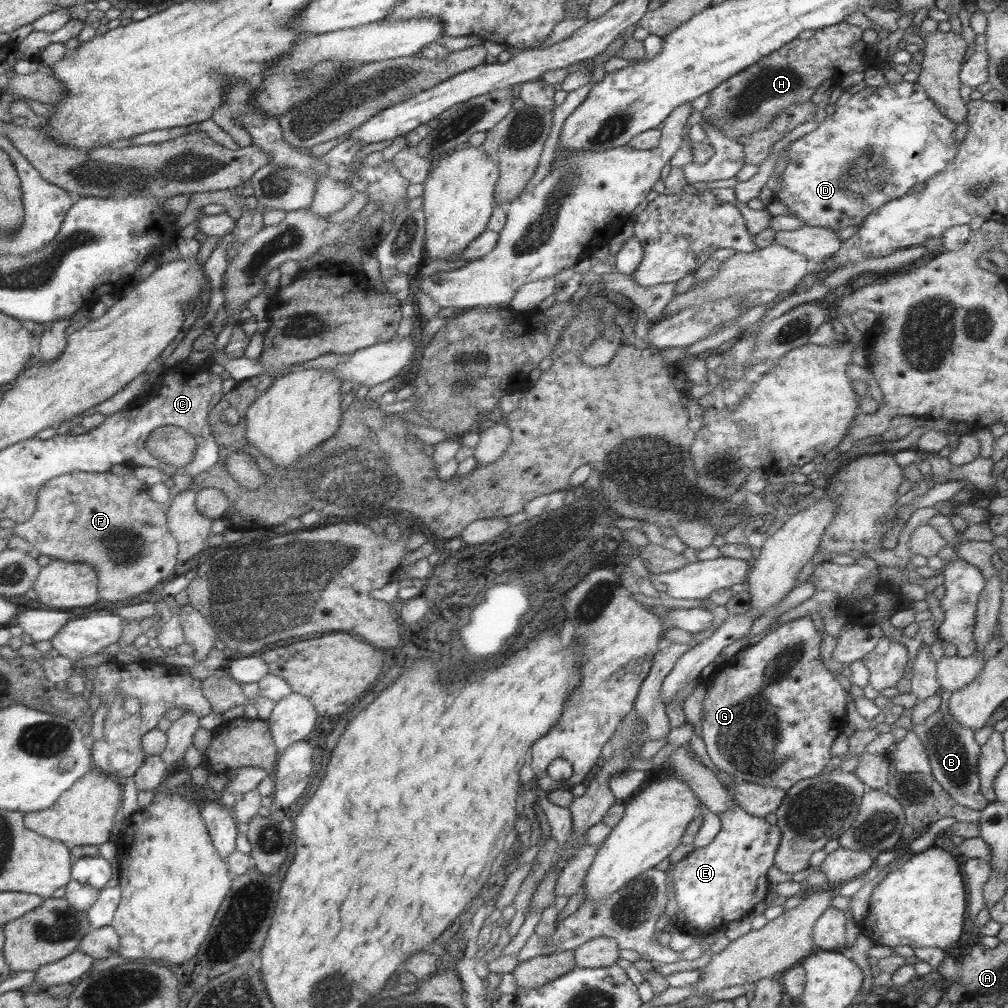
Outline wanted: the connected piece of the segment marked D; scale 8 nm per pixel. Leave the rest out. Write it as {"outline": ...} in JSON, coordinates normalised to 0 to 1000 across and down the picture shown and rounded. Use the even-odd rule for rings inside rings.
{"outline":[[[884,76],[876,85],[857,86],[845,93],[837,104],[828,106],[826,113],[820,114],[813,123],[809,123],[806,130],[784,141],[781,163],[774,173],[773,192],[767,195],[767,199],[779,204],[785,216],[789,215],[803,225],[832,228],[841,224],[851,224],[858,218],[858,214],[870,209],[876,202],[898,193],[906,183],[918,183],[931,171],[938,169],[949,153],[950,141],[945,138],[948,134],[949,122],[934,113],[934,108],[918,93],[918,87],[909,81],[903,82]]]}

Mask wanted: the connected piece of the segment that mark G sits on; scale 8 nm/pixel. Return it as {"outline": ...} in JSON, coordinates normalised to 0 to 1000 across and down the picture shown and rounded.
{"outline":[[[797,611],[781,616],[778,619],[769,622],[767,626],[761,628],[751,638],[736,643],[729,650],[718,655],[713,661],[710,661],[703,673],[697,674],[699,679],[699,690],[695,698],[695,734],[699,739],[701,750],[709,762],[721,766],[728,770],[728,776],[743,776],[763,780],[767,782],[776,782],[780,785],[785,782],[792,774],[802,773],[813,768],[819,758],[824,754],[823,740],[826,734],[834,727],[840,719],[839,714],[839,692],[836,683],[832,680],[832,674],[826,672],[814,657],[813,650],[813,639],[814,639],[814,628],[809,624],[803,611]]]}

